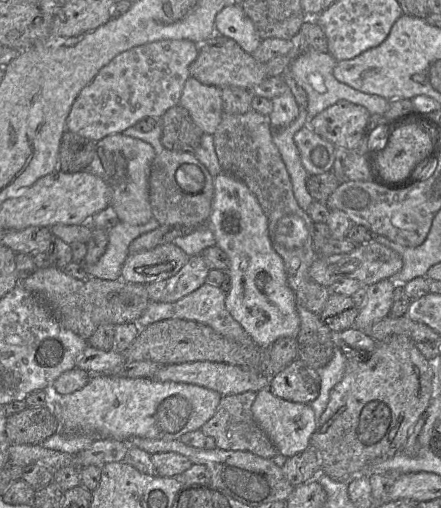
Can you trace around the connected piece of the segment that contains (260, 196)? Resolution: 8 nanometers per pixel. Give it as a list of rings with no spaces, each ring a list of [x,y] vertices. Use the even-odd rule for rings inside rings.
[[[253,109],[244,114],[223,112],[222,121],[214,133],[214,147],[222,171],[244,182],[265,213],[272,247],[283,259],[296,304],[320,315],[331,289],[316,283],[309,276],[309,269],[316,258],[314,221],[297,203],[290,175],[272,139],[269,118]]]

